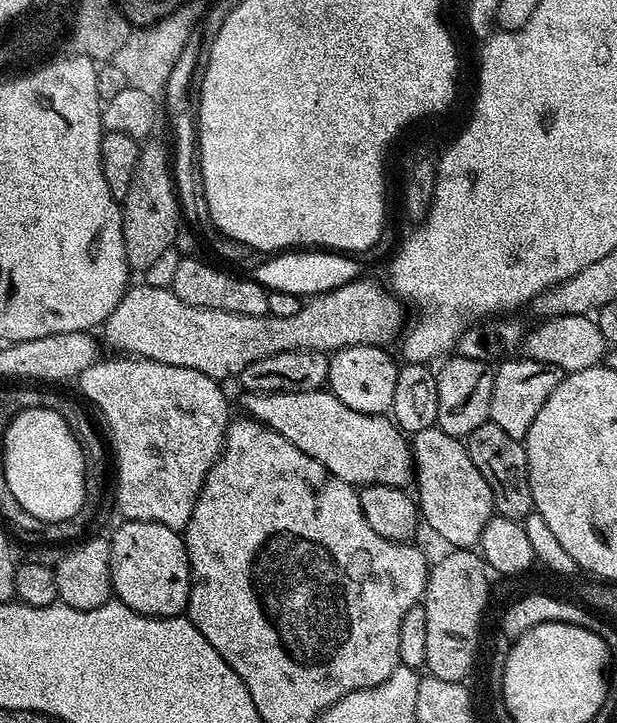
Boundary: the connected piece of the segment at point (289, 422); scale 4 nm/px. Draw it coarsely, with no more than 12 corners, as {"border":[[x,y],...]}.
{"border":[[331,390],[244,392],[247,415],[353,486],[407,489],[409,437]]}

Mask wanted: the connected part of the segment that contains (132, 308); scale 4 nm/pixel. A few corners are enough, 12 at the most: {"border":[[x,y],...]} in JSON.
{"border":[[366,279],[291,318],[129,287],[105,342],[227,382],[286,350],[388,346],[405,305]]}

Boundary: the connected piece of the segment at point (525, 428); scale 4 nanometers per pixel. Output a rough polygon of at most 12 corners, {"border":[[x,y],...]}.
{"border":[[509,358],[494,368],[489,421],[523,441],[565,375]]}

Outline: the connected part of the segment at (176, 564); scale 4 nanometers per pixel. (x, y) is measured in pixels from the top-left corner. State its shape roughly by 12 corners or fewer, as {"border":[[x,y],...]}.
{"border":[[124,520],[112,591],[143,616],[179,616],[192,571],[183,535]]}

